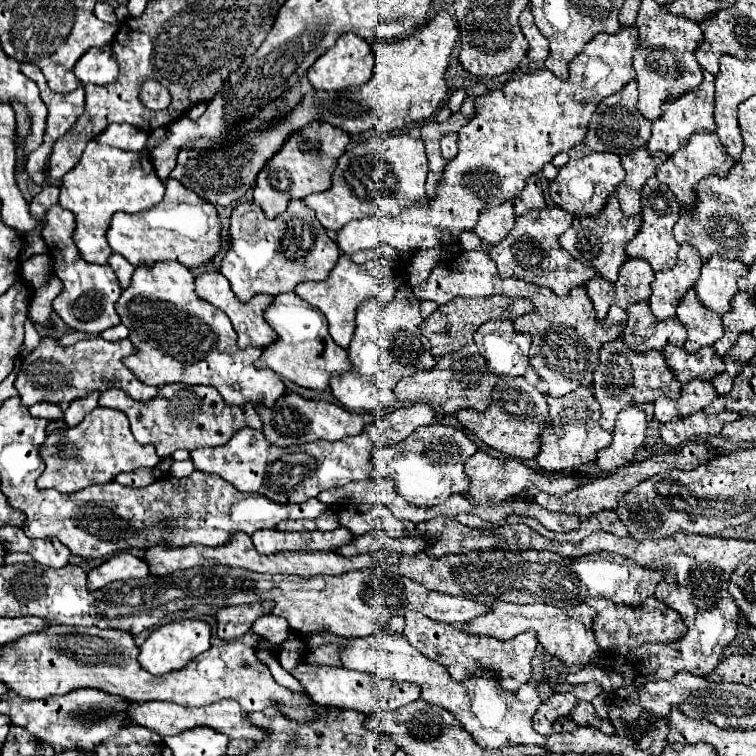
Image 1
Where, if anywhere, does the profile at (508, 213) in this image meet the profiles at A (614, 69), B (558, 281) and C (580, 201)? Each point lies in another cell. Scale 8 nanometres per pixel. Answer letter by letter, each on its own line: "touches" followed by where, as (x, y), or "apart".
A: touches (487, 209)
B: touches (507, 233)
C: apart

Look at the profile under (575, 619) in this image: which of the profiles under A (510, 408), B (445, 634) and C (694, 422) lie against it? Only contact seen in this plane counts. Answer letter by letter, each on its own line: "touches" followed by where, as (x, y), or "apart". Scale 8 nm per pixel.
A: apart
B: touches (501, 639)
C: apart

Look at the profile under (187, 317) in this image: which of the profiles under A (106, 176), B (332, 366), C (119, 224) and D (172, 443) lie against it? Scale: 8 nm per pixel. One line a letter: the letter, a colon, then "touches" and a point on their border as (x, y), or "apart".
A: apart
B: touches (265, 367)
C: touches (164, 261)
D: touches (212, 387)

